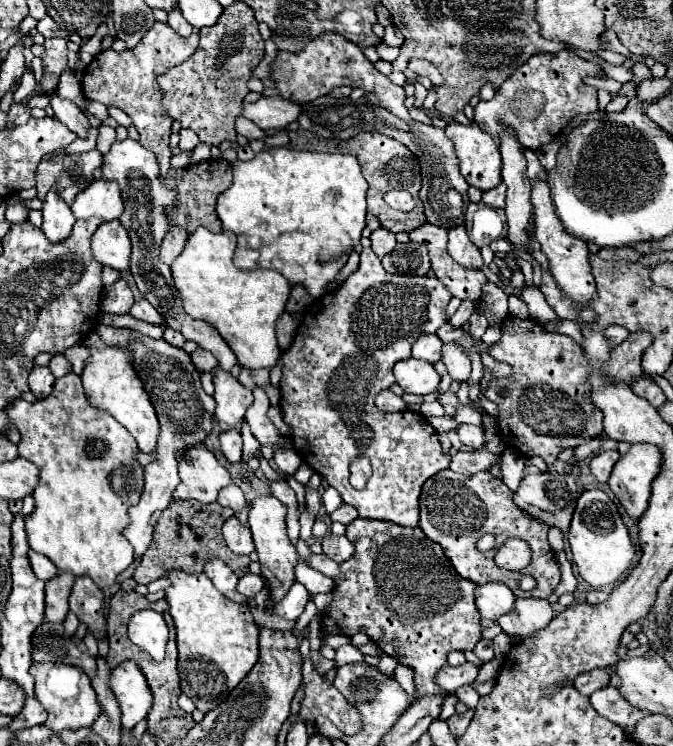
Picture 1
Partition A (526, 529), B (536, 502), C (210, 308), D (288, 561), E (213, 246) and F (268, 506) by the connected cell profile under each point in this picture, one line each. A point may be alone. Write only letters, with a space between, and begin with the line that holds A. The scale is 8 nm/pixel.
A
B
C E
D F

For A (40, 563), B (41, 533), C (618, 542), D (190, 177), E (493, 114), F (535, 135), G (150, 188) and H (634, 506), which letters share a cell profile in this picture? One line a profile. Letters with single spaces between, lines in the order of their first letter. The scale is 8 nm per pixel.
A
B
C
D
E F
G
H

